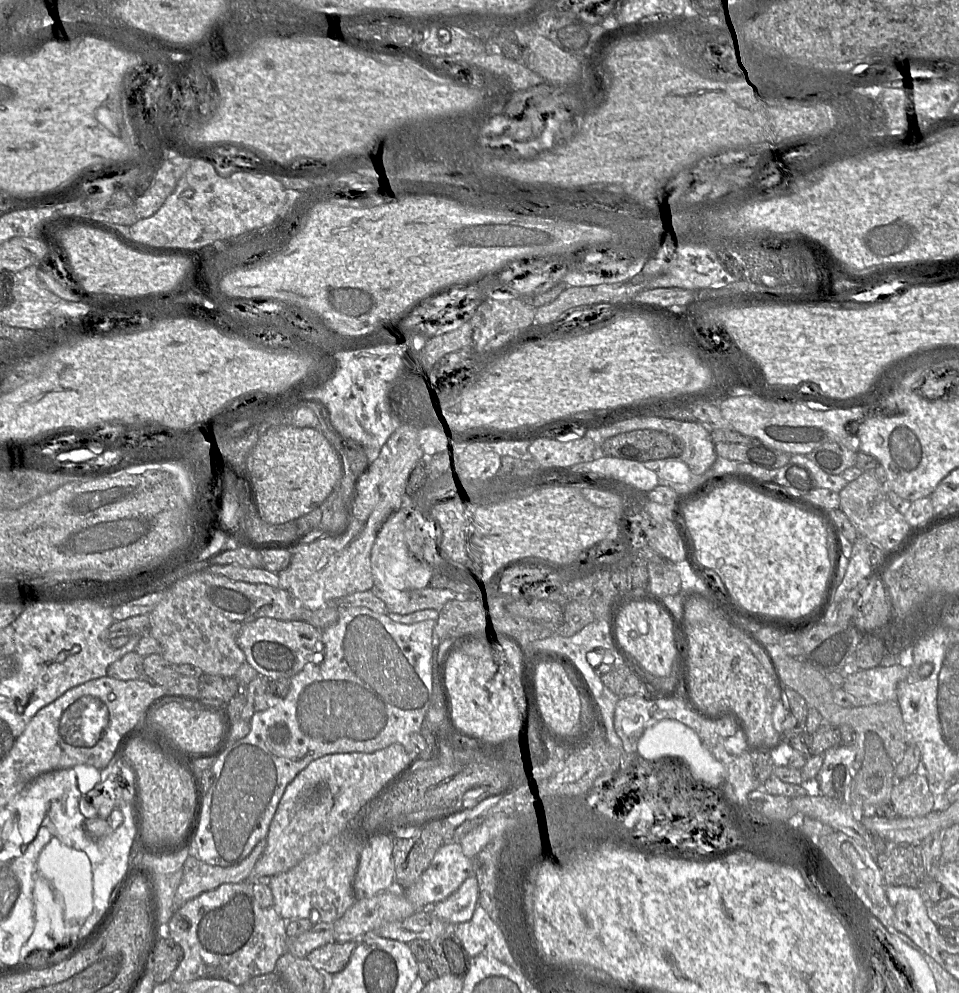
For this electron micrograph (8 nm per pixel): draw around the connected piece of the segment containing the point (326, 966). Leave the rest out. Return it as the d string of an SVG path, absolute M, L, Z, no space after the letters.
M334 941L314 949L307 958L320 972L334 975L346 967L355 947L354 941Z

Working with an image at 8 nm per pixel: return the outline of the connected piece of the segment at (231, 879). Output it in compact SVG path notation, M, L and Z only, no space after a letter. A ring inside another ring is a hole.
M267 838L260 841L244 861L232 867L210 865L189 854L183 865L182 881L174 897L173 913L204 892L225 883L241 883L251 878L252 870L266 843Z

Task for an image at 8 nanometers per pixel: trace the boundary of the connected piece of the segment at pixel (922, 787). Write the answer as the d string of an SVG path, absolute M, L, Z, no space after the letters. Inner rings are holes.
M924 768L923 773L916 772L906 777L905 779L898 780L897 784L894 786L892 790L890 802L896 813L902 817L907 818L921 817L926 816L929 813L933 812L935 810L935 797L933 796L932 791L930 789L929 781L926 775L924 774Z

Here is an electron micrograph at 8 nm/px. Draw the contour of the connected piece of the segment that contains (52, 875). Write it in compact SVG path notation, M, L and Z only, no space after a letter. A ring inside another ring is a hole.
M53 838L41 851L37 863L37 891L44 891L47 896L50 896L49 892L47 891L47 883L45 883L43 880L40 880L40 877L50 885L52 891L50 900L52 900L52 902L58 903L66 923L82 925L85 920L92 914L94 909L93 872L90 859L86 853L71 848L61 843L56 838Z

